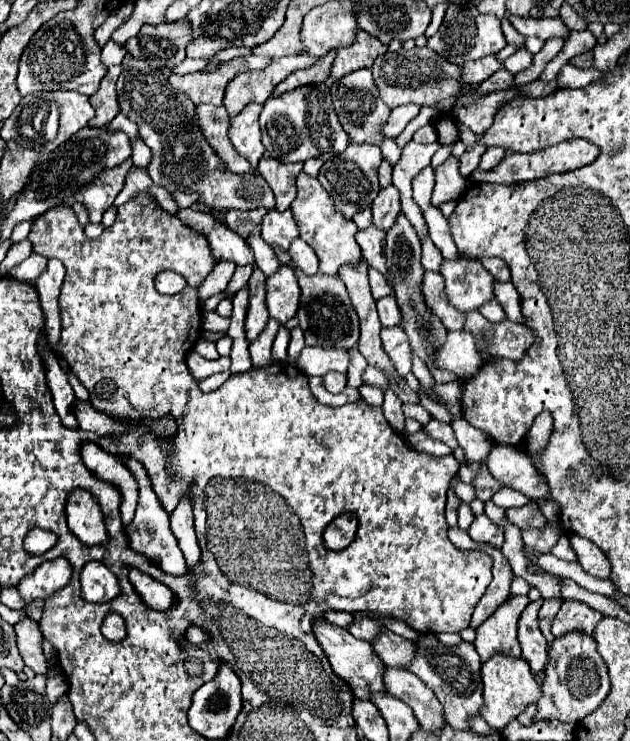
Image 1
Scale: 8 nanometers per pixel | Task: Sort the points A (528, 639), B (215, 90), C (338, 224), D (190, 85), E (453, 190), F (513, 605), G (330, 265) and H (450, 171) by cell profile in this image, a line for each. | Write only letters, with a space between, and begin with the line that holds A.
A
B D
C G
E H
F

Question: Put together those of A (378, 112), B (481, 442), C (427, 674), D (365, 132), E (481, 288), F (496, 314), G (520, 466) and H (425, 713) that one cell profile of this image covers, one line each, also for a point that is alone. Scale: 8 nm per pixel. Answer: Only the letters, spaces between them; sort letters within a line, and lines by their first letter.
A D
B
C
E
F
G
H

